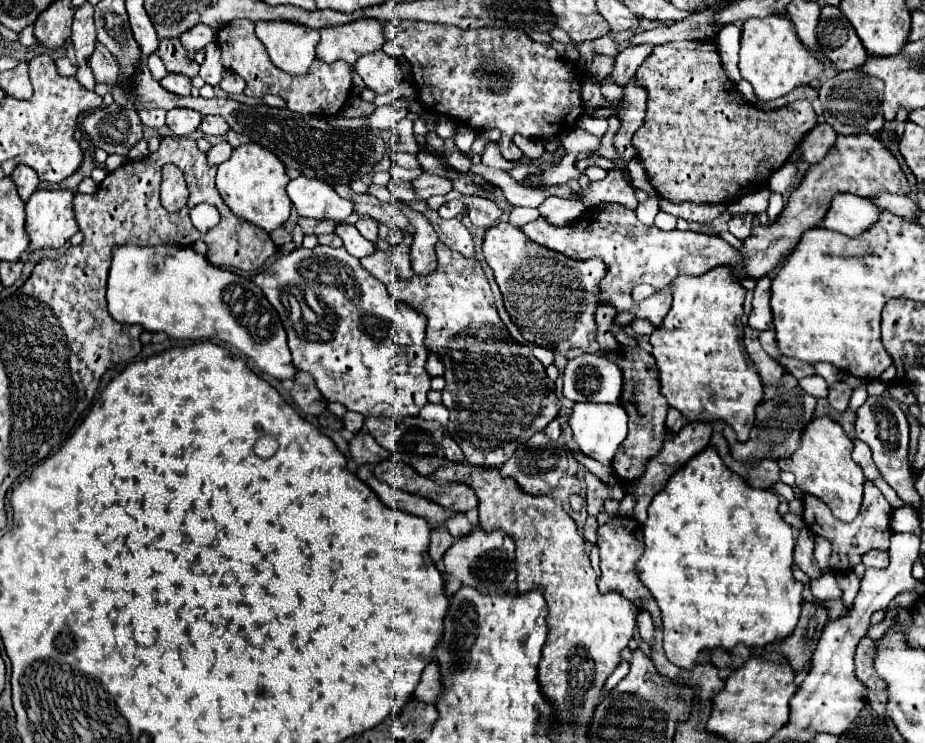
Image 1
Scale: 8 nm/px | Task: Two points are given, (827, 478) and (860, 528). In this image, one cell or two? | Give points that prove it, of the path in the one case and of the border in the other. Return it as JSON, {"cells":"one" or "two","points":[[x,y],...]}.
{"cells":"two","points":[[805,494],[818,497],[829,507],[831,513],[837,519],[848,523],[854,521],[859,514],[864,495],[864,484],[866,482]]}

